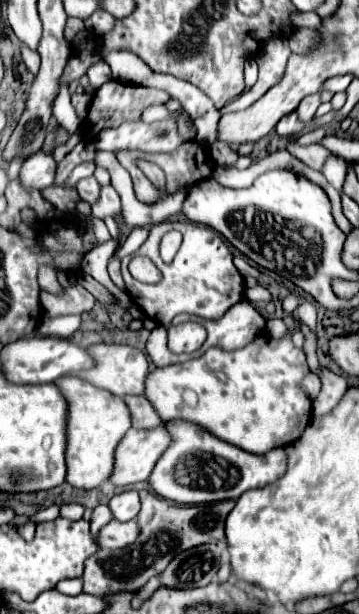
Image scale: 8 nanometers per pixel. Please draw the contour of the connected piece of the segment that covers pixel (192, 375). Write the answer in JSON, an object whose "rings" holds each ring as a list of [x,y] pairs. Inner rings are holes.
{"rings":[[[286,331],[282,339],[268,337],[268,333],[260,333],[246,347],[224,351],[220,347],[210,347],[202,357],[176,363],[168,367],[158,367],[146,377],[146,397],[152,401],[154,409],[162,417],[162,421],[184,419],[194,425],[200,425],[214,437],[236,445],[248,453],[266,453],[274,447],[284,447],[296,441],[310,423],[312,417],[312,401],[302,389],[302,379],[308,375],[306,355],[302,349],[296,349],[292,343],[292,331]]]}

